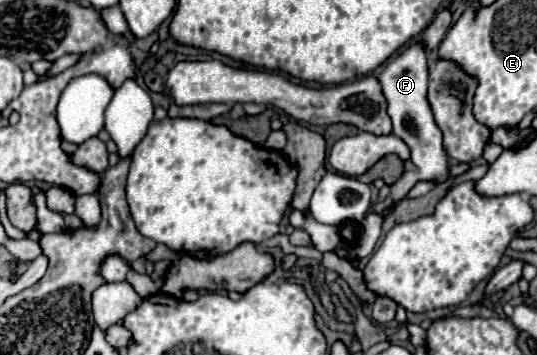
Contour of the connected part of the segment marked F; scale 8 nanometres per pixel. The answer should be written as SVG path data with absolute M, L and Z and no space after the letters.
M423 42L407 46L379 74L379 82L383 86L383 94L389 104L387 112L393 120L393 134L399 136L409 146L411 162L417 166L415 172L405 172L403 178L390 187L390 196L393 196L393 200L401 200L401 196L405 196L417 180L433 180L439 184L447 180L449 176L447 154L441 144L441 130L437 128L433 120L433 112L425 98L427 96L427 74L429 74L429 64L427 64L427 50Z

